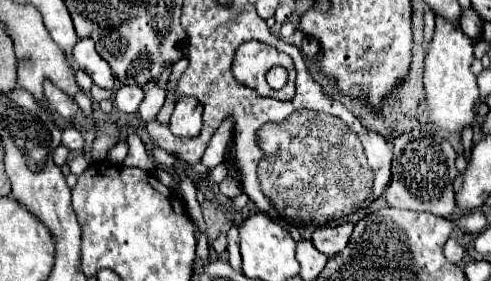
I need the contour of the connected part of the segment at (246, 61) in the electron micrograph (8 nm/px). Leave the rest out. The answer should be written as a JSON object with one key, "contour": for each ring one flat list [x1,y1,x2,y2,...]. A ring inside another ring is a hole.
{"contour":[[247,41,243,43,237,51,235,51,235,59,231,65,233,75,237,77,237,81,241,85,251,87,253,91,257,91,257,95,261,97,273,97,273,99,281,99,281,101,289,101,295,95,295,67,289,55,277,51,271,45,265,45,261,41],[275,65,283,65,289,71,289,83,281,89,275,91,267,85,265,75,271,67]]}

